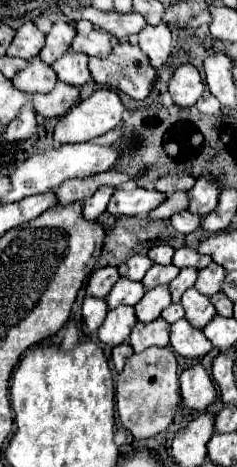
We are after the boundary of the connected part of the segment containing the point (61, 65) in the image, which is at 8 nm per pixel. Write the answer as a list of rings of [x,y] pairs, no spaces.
[[[69,50],[65,56],[61,56],[53,66],[59,82],[65,82],[69,86],[81,88],[91,80],[91,74],[87,70],[87,58],[83,54],[77,54]]]

